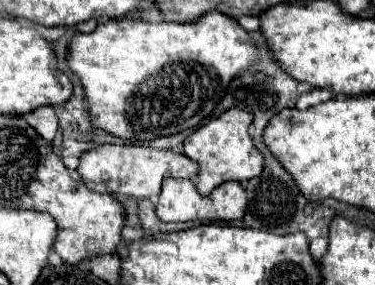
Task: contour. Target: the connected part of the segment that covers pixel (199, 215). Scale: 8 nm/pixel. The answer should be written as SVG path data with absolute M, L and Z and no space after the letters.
M164 179L160 201L156 205L156 215L160 221L232 221L242 219L246 211L246 191L240 183L228 181L216 187L208 197L196 191L196 185L188 179Z

